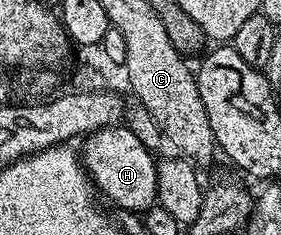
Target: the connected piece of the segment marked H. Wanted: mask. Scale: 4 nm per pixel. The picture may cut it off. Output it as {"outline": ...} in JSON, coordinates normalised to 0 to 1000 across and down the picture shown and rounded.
{"outline":[[[452,528],[395,532],[388,549],[356,549],[342,566],[317,566],[295,587],[292,681],[299,715],[313,728],[331,787],[359,826],[370,821],[427,889],[456,906],[509,915],[527,889],[559,868],[555,817],[562,813],[562,698],[544,638],[527,634],[456,549]]]}

